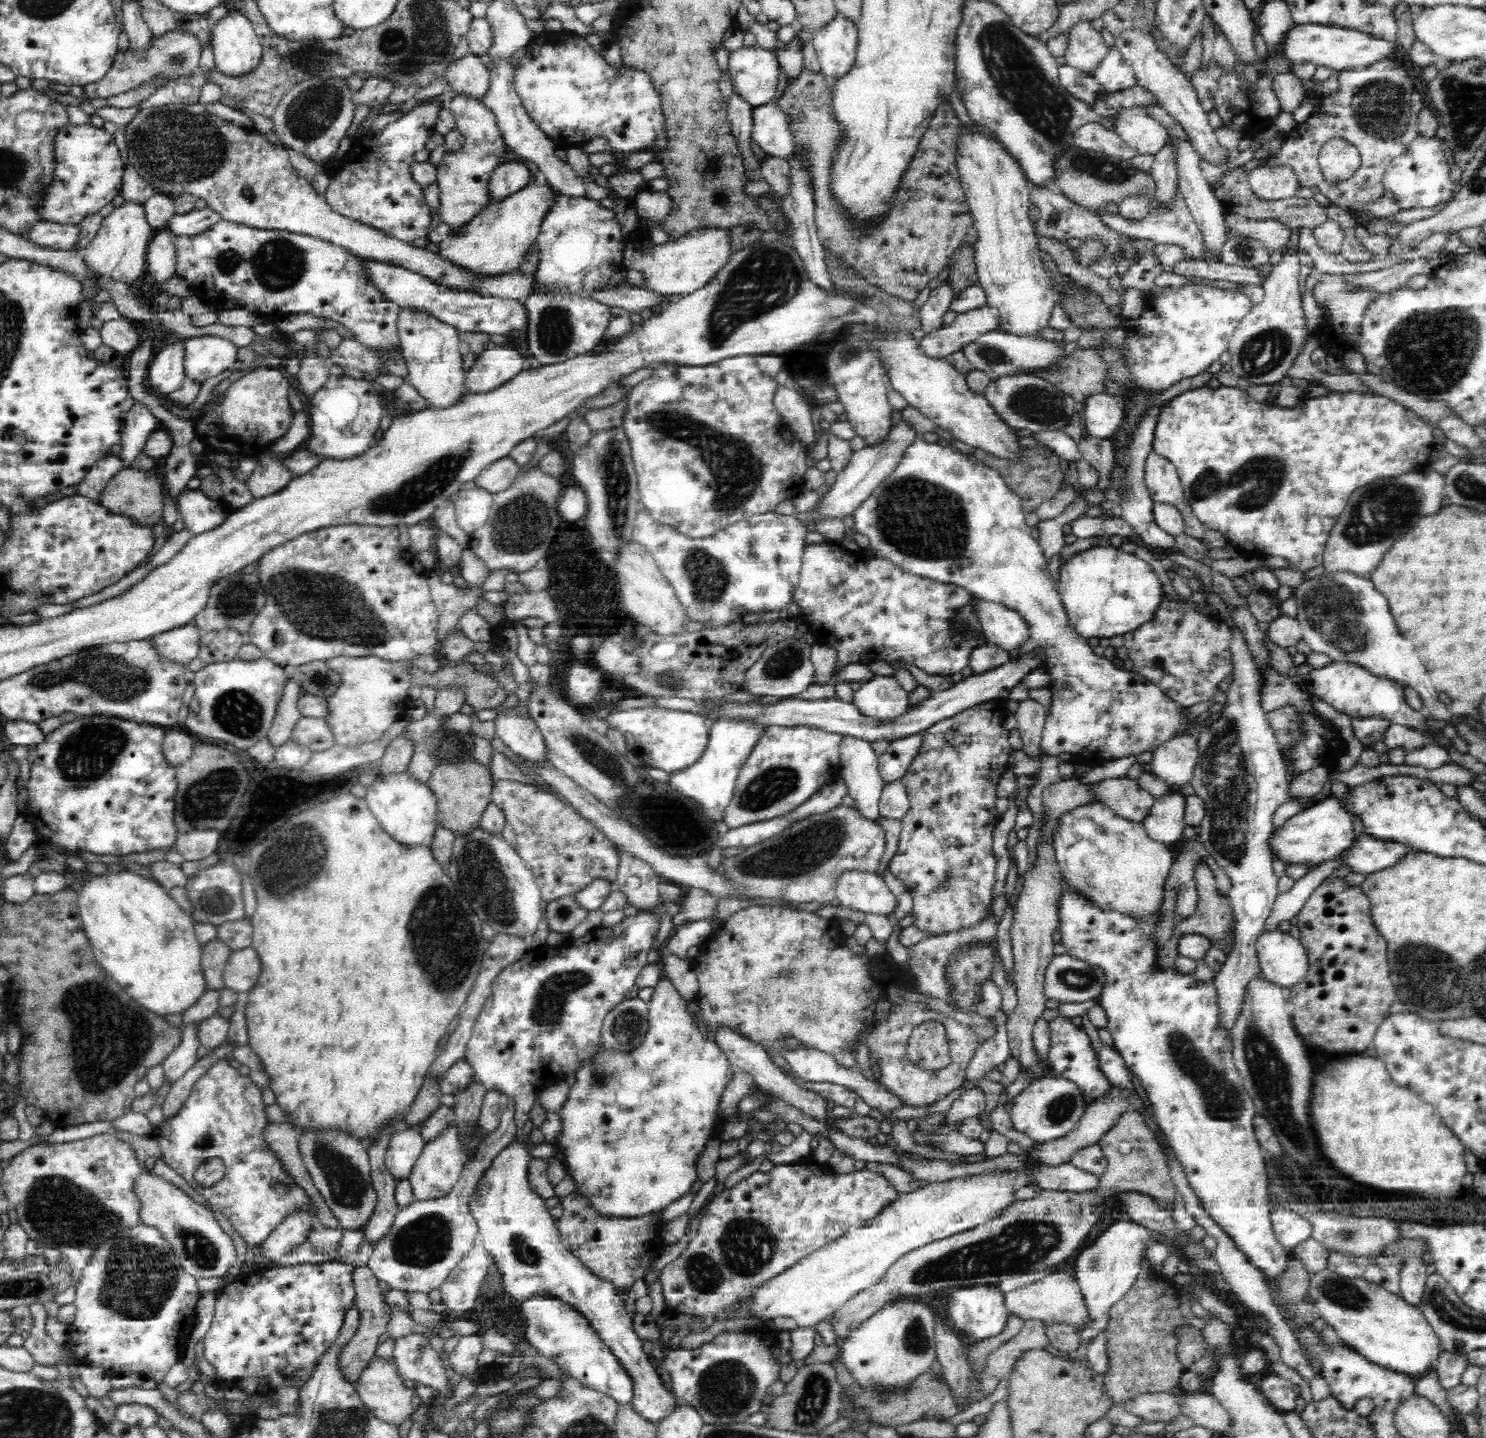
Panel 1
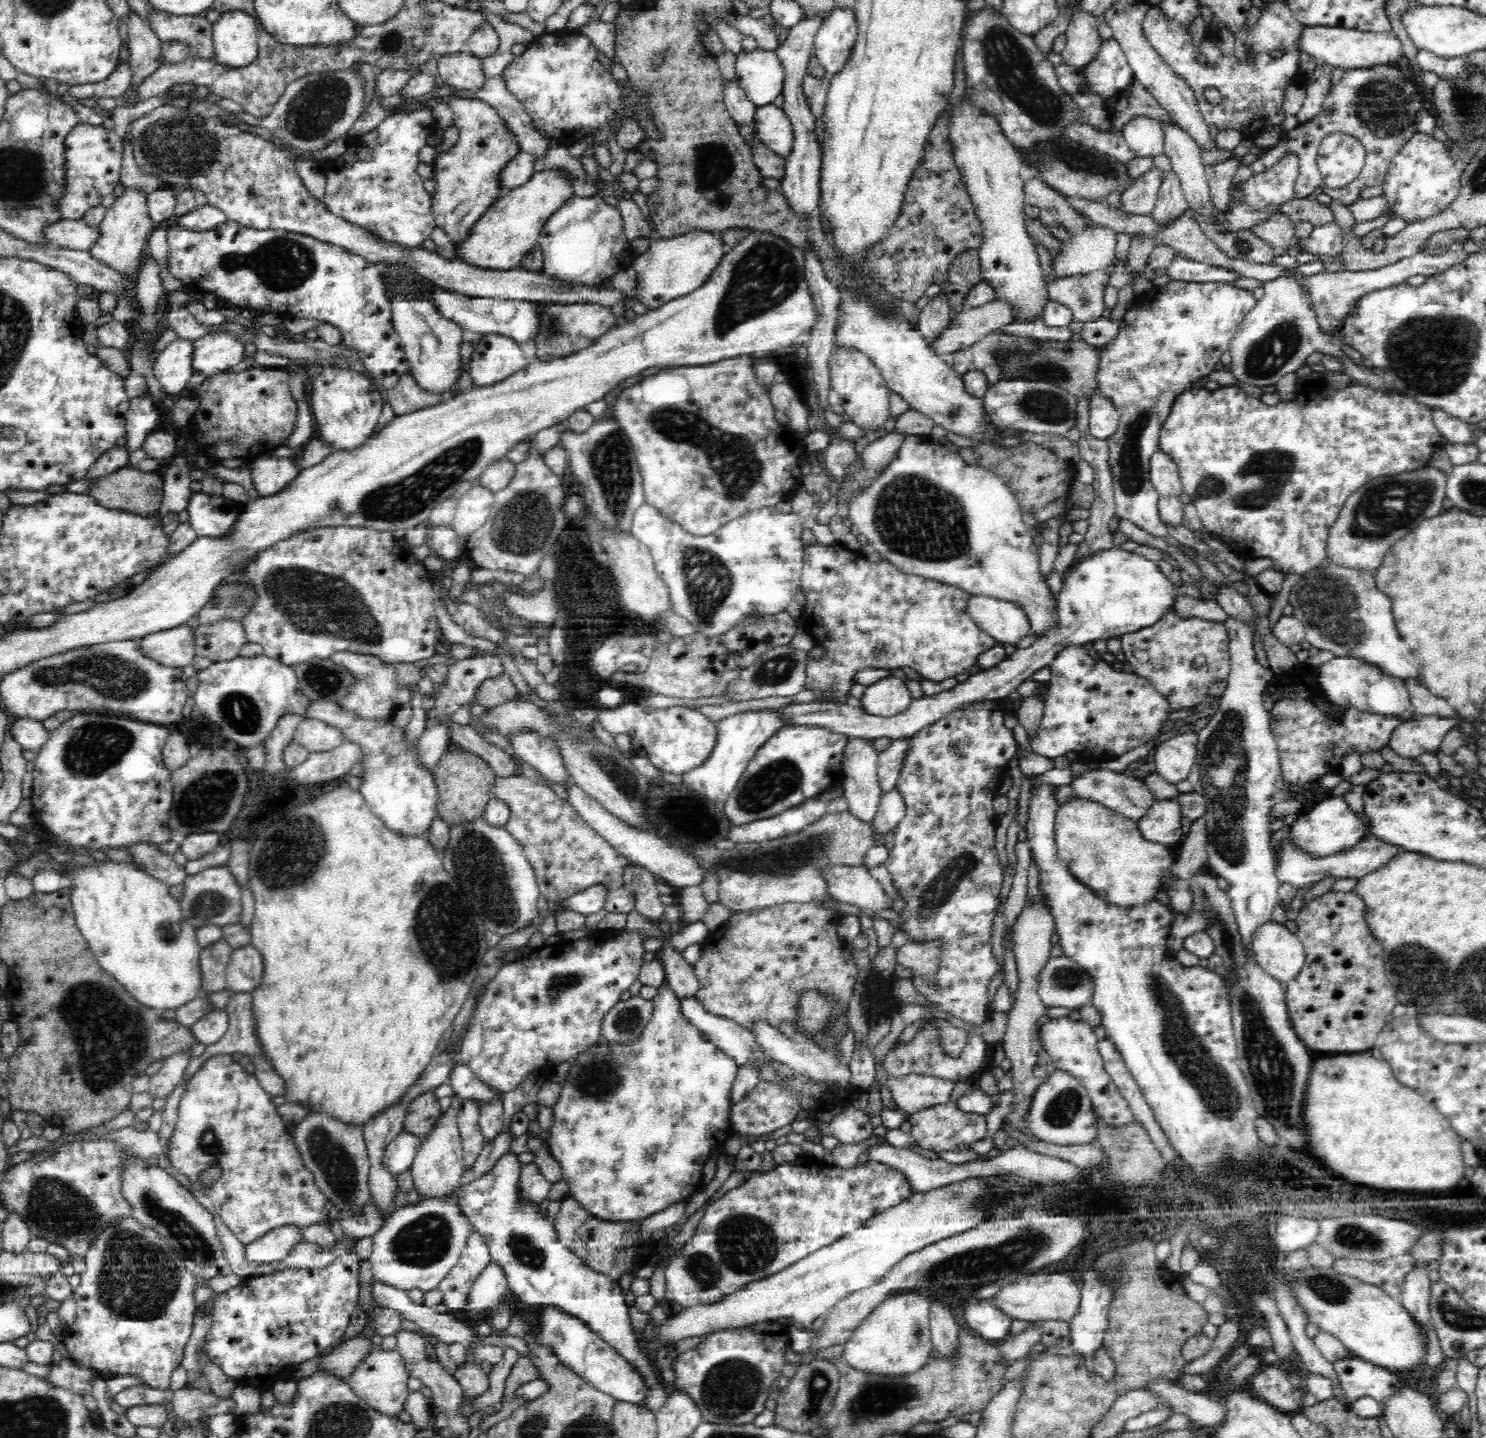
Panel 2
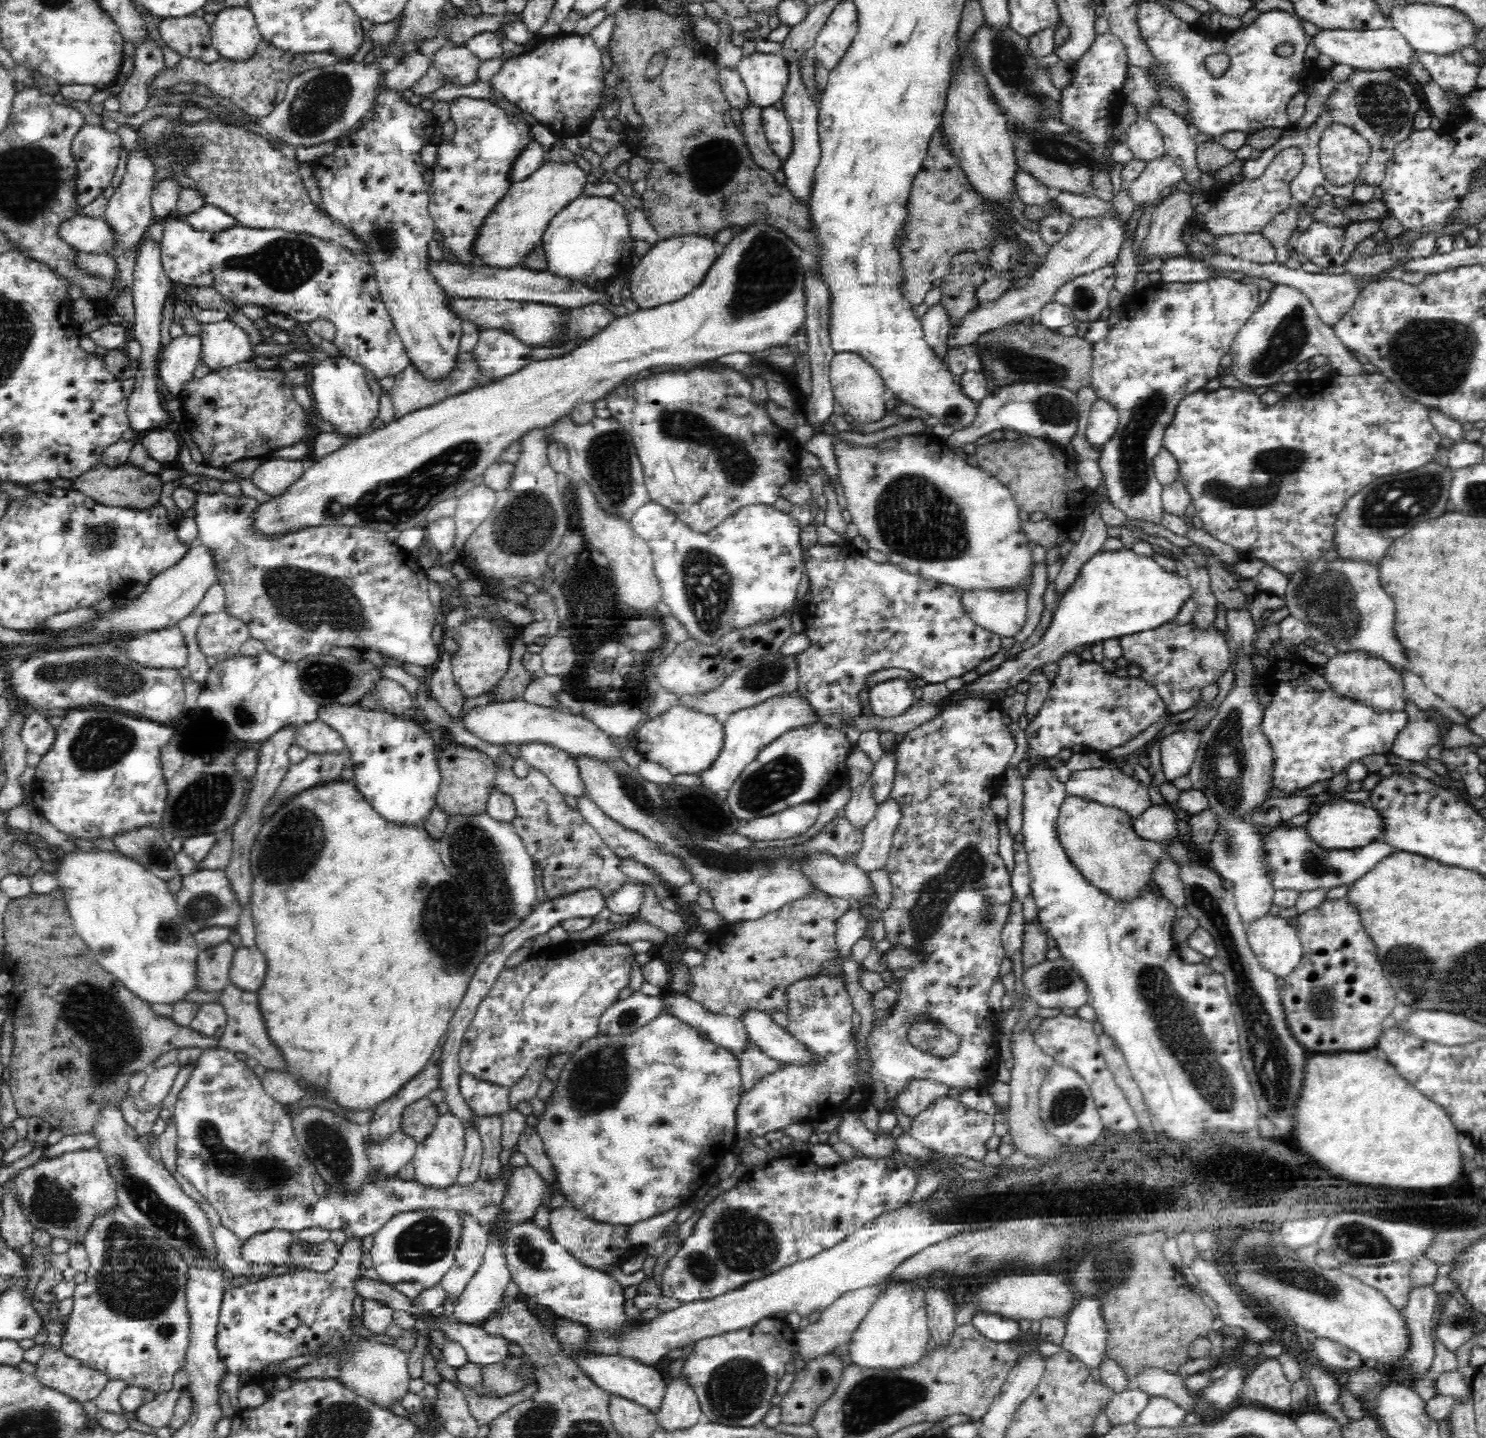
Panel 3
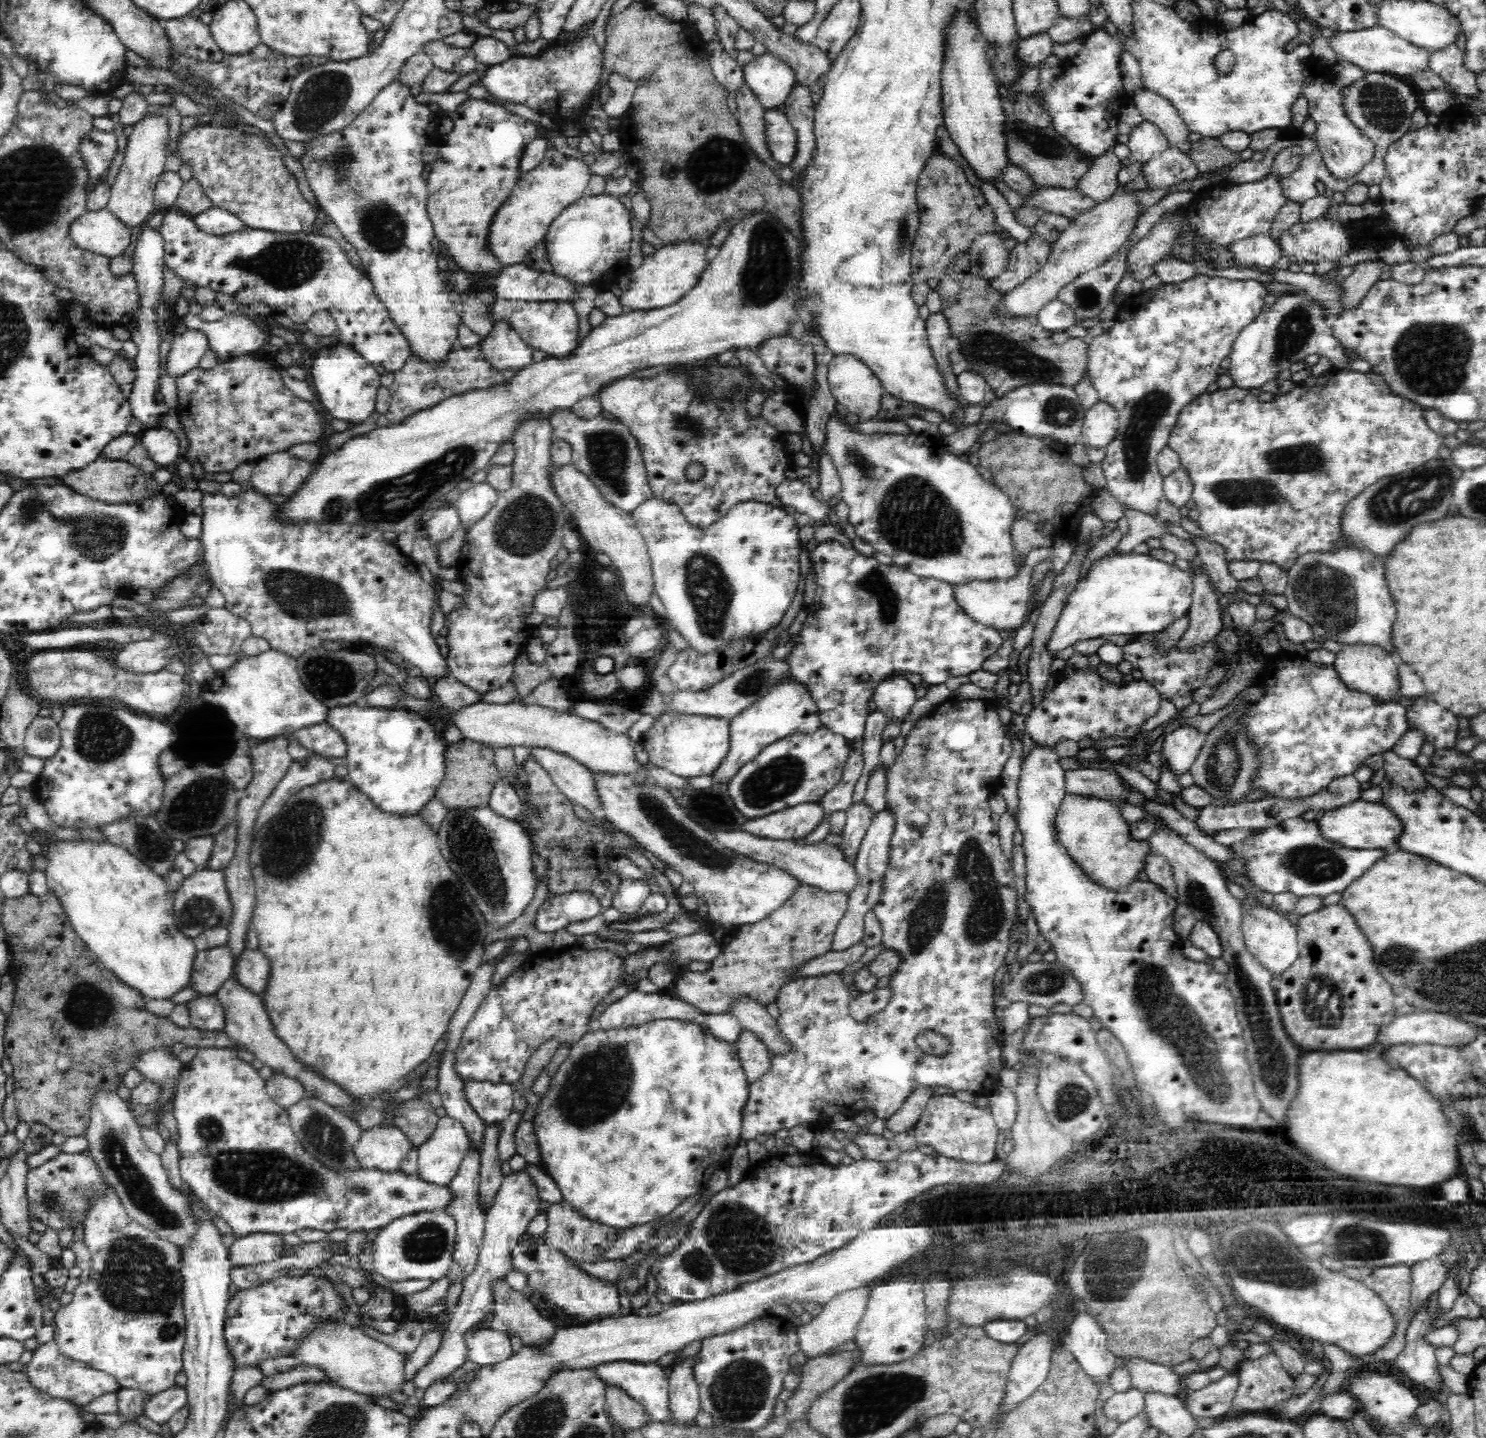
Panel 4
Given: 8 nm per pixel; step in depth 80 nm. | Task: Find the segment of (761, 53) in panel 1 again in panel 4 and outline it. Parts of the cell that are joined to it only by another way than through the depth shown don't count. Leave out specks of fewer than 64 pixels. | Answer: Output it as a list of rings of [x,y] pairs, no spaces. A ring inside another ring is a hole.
[[[770,52],[742,64],[742,72],[746,85],[765,110],[782,104],[796,82],[794,71],[788,64]]]

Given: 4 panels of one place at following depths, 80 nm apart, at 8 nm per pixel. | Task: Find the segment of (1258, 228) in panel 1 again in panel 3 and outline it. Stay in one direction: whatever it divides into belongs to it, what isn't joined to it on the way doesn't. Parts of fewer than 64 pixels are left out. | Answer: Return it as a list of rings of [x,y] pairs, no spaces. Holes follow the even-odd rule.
[[[1288,207],[1284,212],[1277,214],[1260,230],[1260,233],[1272,243],[1275,252],[1275,261],[1283,264],[1287,260],[1290,247],[1288,242],[1297,228],[1298,214]]]

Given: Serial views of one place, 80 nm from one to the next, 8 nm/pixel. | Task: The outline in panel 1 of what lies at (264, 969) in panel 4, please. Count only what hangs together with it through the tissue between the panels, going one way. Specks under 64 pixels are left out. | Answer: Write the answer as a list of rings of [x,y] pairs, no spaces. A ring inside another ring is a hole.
[[[254,948],[234,951],[223,970],[224,986],[238,993],[254,988],[260,974],[260,959]]]

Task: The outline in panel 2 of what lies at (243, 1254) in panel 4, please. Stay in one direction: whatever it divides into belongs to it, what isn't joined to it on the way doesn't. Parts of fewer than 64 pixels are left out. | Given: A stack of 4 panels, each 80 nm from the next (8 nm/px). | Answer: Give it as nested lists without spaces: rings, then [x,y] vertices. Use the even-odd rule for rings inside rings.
[[[286,1225],[269,1230],[264,1236],[245,1246],[246,1260],[268,1264],[286,1258],[296,1244],[303,1241],[303,1228]]]

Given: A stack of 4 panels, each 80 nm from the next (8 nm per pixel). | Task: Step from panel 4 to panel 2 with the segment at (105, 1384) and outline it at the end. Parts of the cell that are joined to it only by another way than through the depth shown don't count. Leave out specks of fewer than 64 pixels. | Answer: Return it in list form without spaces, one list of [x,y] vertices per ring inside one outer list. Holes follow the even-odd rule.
[[[63,1359],[58,1366],[50,1364],[50,1376],[46,1379],[56,1387],[62,1387],[72,1393],[83,1396],[90,1393],[93,1386],[94,1370],[86,1367],[77,1366],[71,1359]]]

